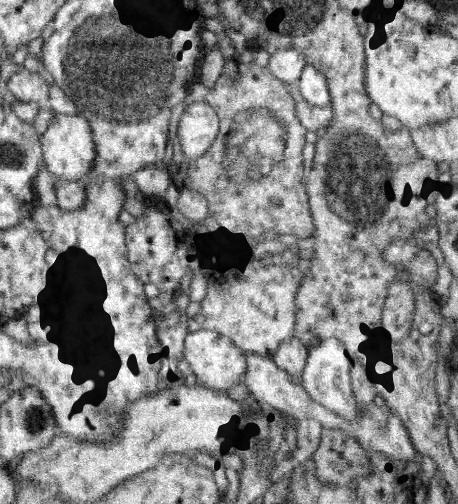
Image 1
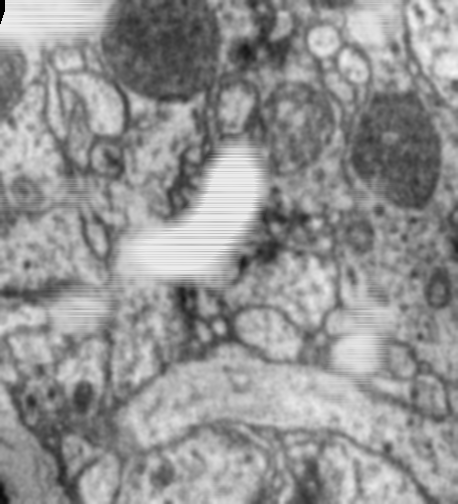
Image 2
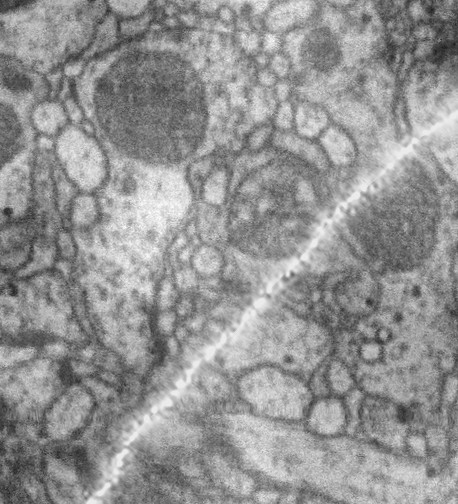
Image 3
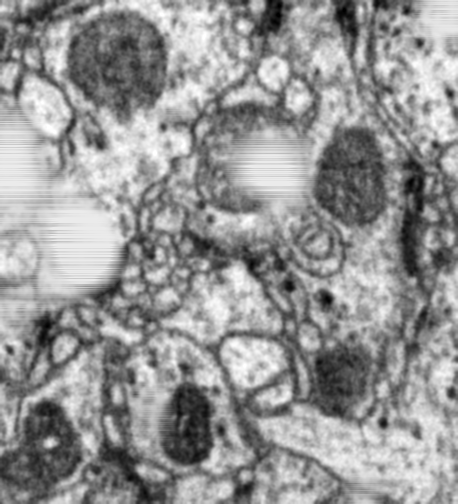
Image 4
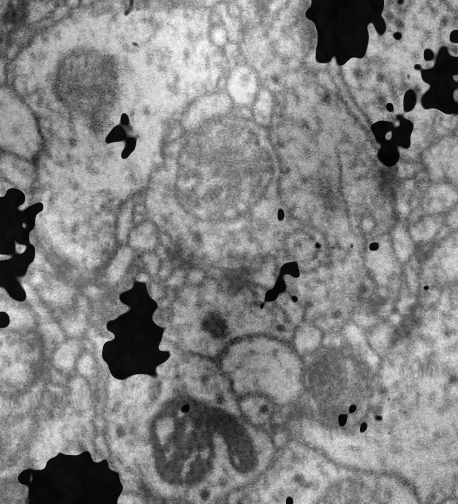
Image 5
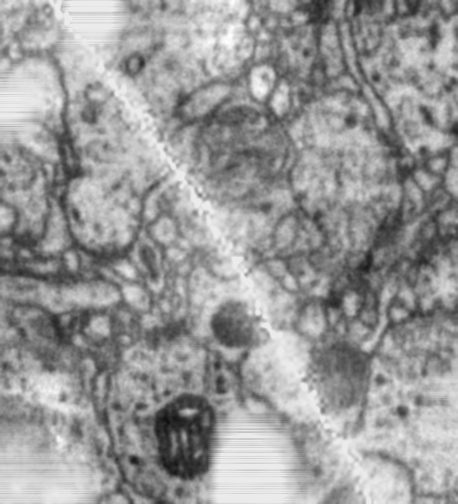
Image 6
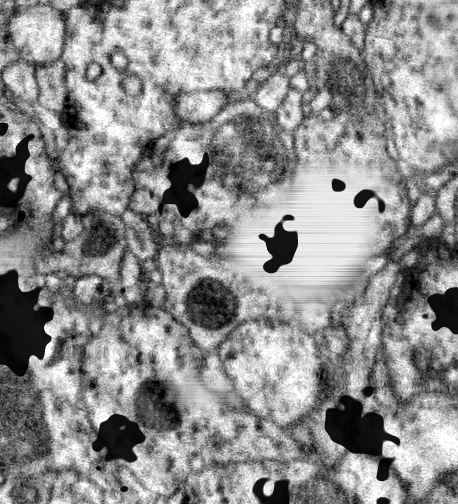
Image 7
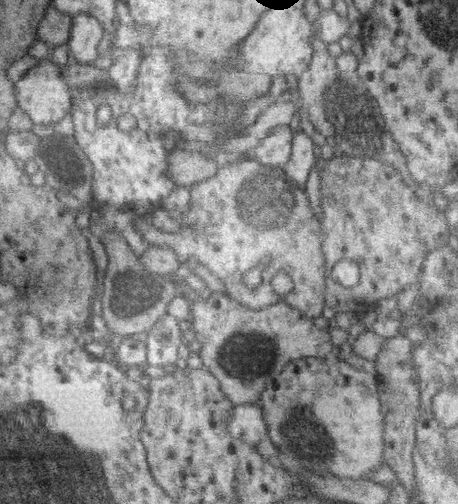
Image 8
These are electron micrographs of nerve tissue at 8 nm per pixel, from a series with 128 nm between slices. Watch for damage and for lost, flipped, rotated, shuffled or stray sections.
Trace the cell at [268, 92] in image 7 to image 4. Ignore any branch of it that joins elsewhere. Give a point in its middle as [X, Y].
[276, 72]

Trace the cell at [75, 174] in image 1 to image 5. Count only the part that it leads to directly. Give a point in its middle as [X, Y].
[5, 117]

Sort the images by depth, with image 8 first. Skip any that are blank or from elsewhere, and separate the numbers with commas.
8, 7, 6, 5, 4, 3, 2, 1

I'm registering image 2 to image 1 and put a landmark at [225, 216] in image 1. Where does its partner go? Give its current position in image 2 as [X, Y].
[268, 191]

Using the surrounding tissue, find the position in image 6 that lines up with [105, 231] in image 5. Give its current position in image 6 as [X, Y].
[131, 221]

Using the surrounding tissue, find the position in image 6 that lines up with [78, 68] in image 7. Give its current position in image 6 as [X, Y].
[79, 101]

